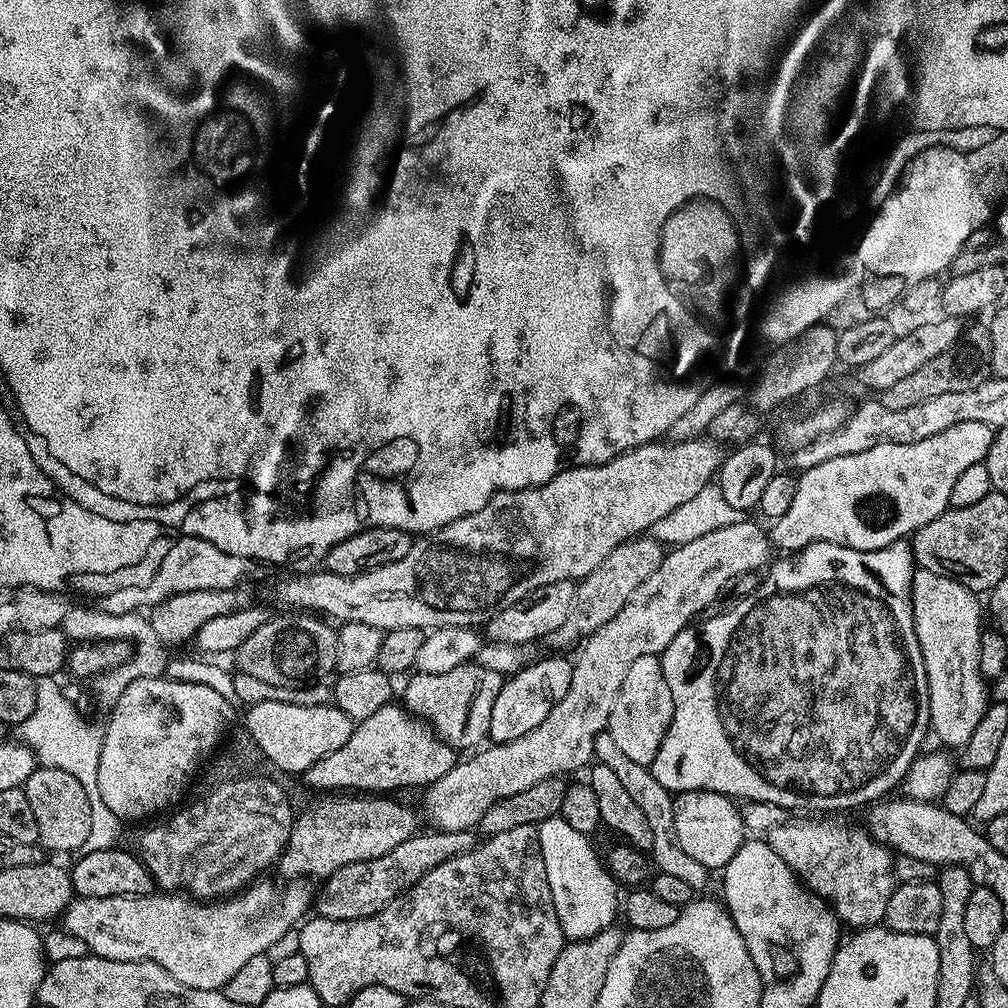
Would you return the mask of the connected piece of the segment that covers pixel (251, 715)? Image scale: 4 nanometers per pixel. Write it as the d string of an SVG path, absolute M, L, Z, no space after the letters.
M258 702L247 709L246 727L254 742L261 747L284 772L302 774L314 762L326 758L326 754L334 754L338 746L343 746L346 738L350 738L354 722L348 715L331 703L318 706L298 706L290 702Z

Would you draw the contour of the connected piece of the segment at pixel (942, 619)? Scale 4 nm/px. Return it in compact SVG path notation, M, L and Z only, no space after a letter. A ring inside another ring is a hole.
M921 567L913 571L912 621L924 660L922 680L930 698L930 731L938 734L941 745L952 750L970 742L970 734L982 722L982 714L986 714L990 703L989 685L978 670L980 608L982 612L981 597L954 578Z

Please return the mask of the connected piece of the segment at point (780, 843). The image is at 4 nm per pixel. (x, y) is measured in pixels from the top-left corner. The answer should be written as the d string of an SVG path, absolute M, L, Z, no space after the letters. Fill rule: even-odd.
M804 818L808 820L789 819L787 824L774 826L774 830L766 833L766 842L790 866L790 870L798 877L804 887L816 896L821 896L836 913L841 925L849 929L859 930L879 925L886 914L886 902L890 902L892 889L898 881L894 875L894 856L889 849L878 841L863 827L851 828L848 824L835 824L832 818Z

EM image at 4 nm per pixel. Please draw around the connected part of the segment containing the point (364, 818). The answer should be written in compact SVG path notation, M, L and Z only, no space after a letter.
M336 794L331 798L321 799L324 800L321 804L314 805L315 803L313 803L311 806L305 807L300 817L294 822L288 844L280 855L278 869L280 868L281 874L288 876L284 878L292 882L308 878L304 876L327 878L350 862L378 858L390 850L394 850L394 846L406 842L406 838L415 836L418 831L415 814L406 805L399 804L398 801L392 799L396 798L389 798L384 794Z

